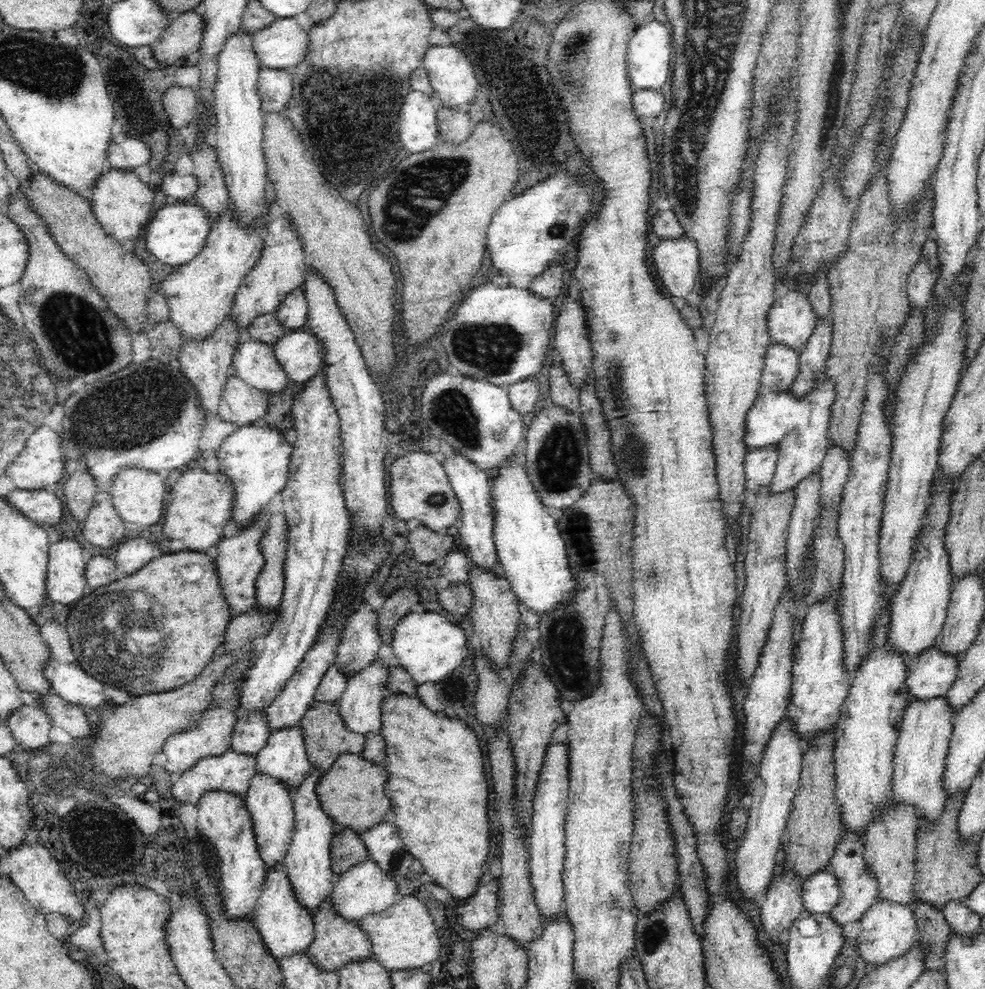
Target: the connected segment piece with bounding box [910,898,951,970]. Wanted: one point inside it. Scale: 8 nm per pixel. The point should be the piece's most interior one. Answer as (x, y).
(933, 927)

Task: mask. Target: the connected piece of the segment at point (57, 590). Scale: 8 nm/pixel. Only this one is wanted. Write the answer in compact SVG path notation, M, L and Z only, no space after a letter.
M68 538L49 543L46 566L44 585L48 600L72 605L84 596L86 558L80 543Z

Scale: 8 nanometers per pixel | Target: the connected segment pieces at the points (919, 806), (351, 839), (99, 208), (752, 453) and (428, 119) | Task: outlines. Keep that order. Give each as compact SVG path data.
M947 694L926 700L911 697L904 710L893 759L894 786L889 796L897 802L911 802L920 819L936 821L944 809L948 795L944 774L948 768L948 750L955 714Z
M338 827L331 840L330 854L331 869L336 878L351 866L369 858L361 833L350 827Z
M112 168L96 181L92 189L91 205L98 222L112 238L120 244L126 240L134 243L136 242L134 240L138 240L144 234L148 220L152 218L150 216L152 200L154 200L152 188L142 182L138 175L134 175L132 171Z
M768 444L768 446L756 446L748 451L745 456L745 487L752 492L758 492L758 488L770 484L775 473L779 457L780 444Z
M422 66L411 74L411 88L402 105L399 114L399 140L406 152L424 152L430 150L436 142L439 142L439 128L437 106L433 99L433 88L428 76L428 71Z

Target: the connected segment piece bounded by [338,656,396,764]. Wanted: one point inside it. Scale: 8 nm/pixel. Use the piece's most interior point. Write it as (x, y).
(360, 705)

